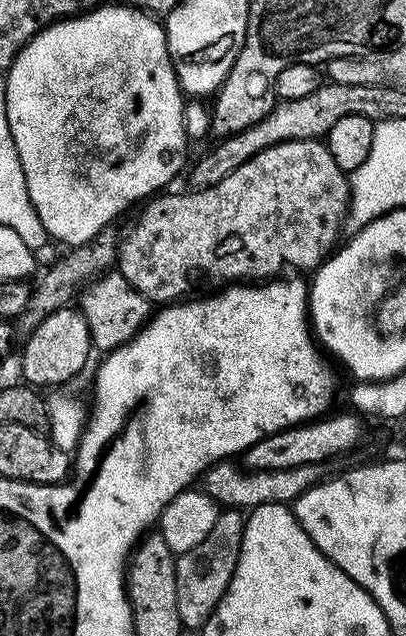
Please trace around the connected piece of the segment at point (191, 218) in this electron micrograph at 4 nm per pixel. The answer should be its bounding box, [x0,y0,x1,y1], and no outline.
[116,139,350,305]

